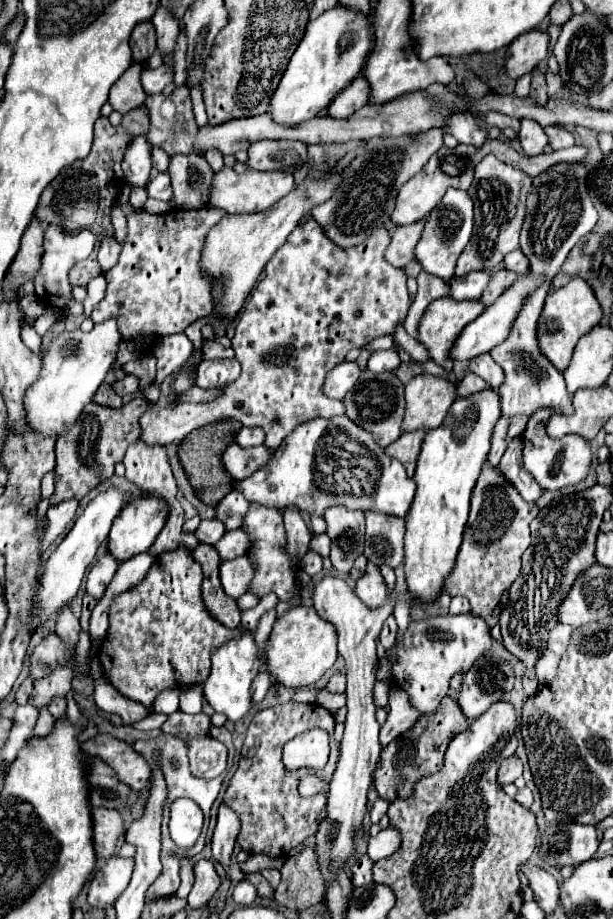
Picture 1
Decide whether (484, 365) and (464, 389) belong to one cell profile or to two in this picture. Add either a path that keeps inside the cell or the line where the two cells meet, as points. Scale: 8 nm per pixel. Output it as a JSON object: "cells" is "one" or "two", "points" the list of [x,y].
{"cells":"two","points":[[469,372],[475,373],[476,375],[478,375],[478,377],[481,377],[489,385],[489,388]]}

